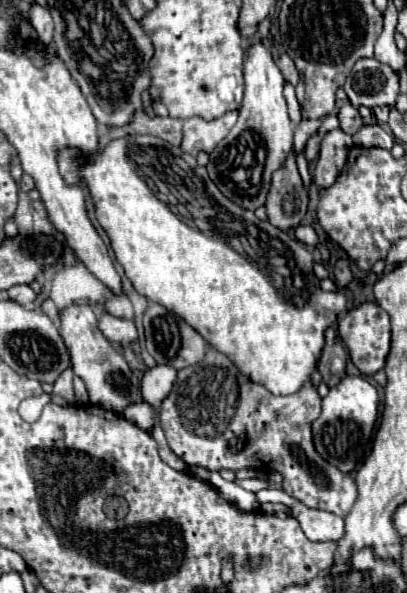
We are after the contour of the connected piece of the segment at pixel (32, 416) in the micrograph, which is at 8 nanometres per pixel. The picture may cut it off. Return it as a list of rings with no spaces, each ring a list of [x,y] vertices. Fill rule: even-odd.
[[[47,393],[30,397],[20,403],[18,412],[23,420],[30,423],[35,422],[40,417],[42,408],[48,402],[51,402],[51,395]]]

